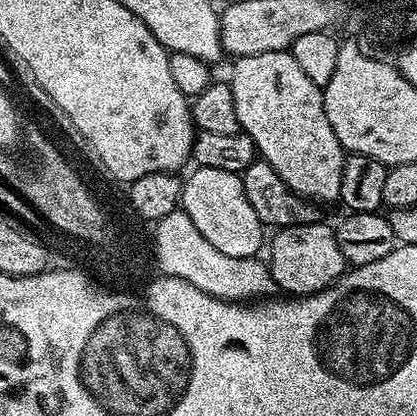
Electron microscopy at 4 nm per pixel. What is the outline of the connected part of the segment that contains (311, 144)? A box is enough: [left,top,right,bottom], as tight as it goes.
[229,50,345,204]

